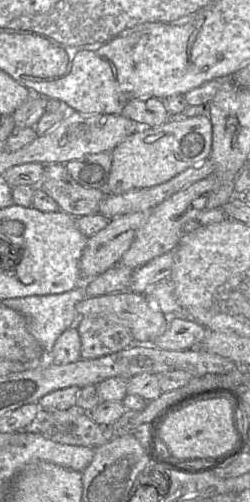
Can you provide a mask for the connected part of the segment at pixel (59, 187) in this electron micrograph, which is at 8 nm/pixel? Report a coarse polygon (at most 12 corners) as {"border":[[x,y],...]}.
{"border":[[64,164],[46,165],[37,187],[75,218],[98,213],[109,193],[80,185]]}

